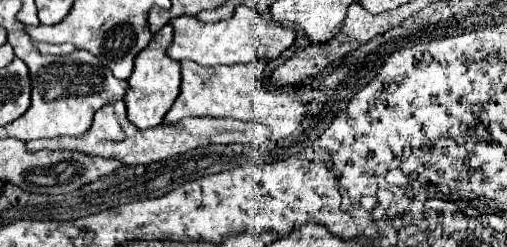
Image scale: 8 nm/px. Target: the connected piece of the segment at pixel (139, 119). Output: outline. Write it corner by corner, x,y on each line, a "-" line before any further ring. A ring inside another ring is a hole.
164,25
148,43
146,49
142,49
136,55
134,61
134,73
130,75
128,83
130,89
124,97
126,109
128,109
128,119
138,127
138,129
150,129
162,123
164,115
170,111
172,103
176,101
180,93
180,63
172,61
168,57
168,45
172,43
172,25

